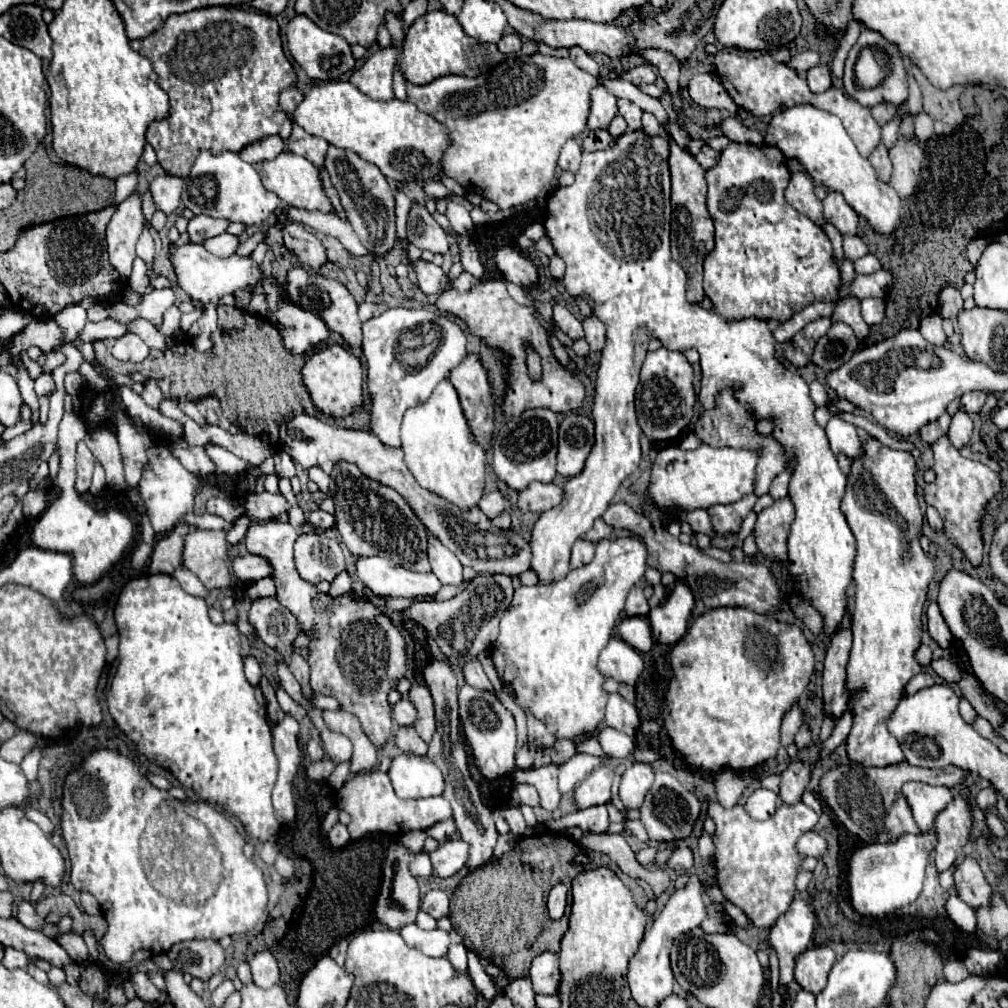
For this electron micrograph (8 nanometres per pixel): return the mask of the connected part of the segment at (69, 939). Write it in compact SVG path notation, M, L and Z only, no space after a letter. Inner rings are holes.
M66 933L66 935L62 935L62 937L58 939L58 943L68 951L68 955L70 955L72 961L82 963L82 961L88 959L88 949L86 949L86 943L84 943L84 939L82 939L80 935L76 935L76 933Z

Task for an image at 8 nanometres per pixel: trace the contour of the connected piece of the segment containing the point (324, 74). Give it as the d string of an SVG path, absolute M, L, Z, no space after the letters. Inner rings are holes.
M296 15L288 23L286 39L288 39L290 55L306 71L306 75L310 79L316 79L316 81L336 81L342 75L346 75L348 71L354 71L356 59L352 55L350 45L346 43L346 39L342 39L340 35L334 35L334 33L328 33L328 31L320 29L314 21L306 19L306 15Z

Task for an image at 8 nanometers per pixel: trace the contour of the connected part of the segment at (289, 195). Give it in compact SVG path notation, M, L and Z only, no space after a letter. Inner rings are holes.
M280 153L272 161L264 161L254 165L256 171L260 173L260 179L268 191L274 191L282 201L286 201L290 207L298 209L308 209L308 211L322 211L322 213L332 213L332 201L324 191L324 185L320 181L320 169L314 167L308 159L298 157L294 153Z

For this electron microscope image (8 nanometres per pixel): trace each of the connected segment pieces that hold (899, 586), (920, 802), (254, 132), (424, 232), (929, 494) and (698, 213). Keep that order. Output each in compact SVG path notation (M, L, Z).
M878 439L866 441L864 447L866 459L852 463L846 495L842 499L842 511L858 541L858 553L854 563L856 597L852 609L854 645L846 667L846 687L850 691L850 711L854 715L854 723L852 731L846 737L846 753L854 763L866 767L888 767L904 761L900 743L888 731L888 719L904 697L906 683L922 671L922 665L916 661L914 655L922 639L922 611L928 583L934 577L934 565L920 547L922 511L916 499L914 457L910 453L892 451L878 443Z
M908 781L902 787L902 793L912 809L914 821L924 833L932 829L938 811L942 811L942 807L946 807L946 803L952 799L952 791L948 787L932 787L918 781Z
M204 7L188 13L174 13L150 37L134 39L130 45L134 51L146 55L152 61L154 73L158 75L156 83L170 97L167 119L150 123L146 131L146 141L154 147L158 163L166 171L188 175L202 149L210 149L214 153L238 153L268 135L280 135L282 139L290 137L292 121L282 115L278 97L282 89L296 85L296 73L282 51L280 27L272 15L230 7Z
M414 201L408 213L408 241L420 249L428 249L432 253L448 251L448 235L428 213L424 203Z
M942 437L938 443L934 443L932 451L934 451L932 469L936 473L936 481L924 487L924 501L926 505L936 507L949 540L968 557L968 561L974 567L978 567L982 563L982 547L984 547L981 521L988 501L1000 491L1000 477L990 467L962 457L948 437Z
M664 133L670 145L670 177L672 177L672 257L682 265L682 269L688 275L688 287L686 287L686 299L690 303L702 303L704 289L702 289L702 263L704 257L714 247L714 225L712 217L706 209L706 179L704 169L696 161L696 157L680 147L668 133Z

